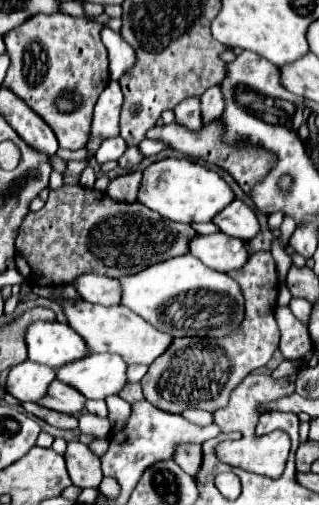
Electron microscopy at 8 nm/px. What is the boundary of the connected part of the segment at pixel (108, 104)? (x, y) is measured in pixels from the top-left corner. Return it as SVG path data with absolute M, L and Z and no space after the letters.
M110 82L106 90L100 94L96 102L96 118L92 122L90 130L90 140L92 138L116 138L120 136L118 128L118 116L120 116L120 106L122 106L122 90L118 82Z

